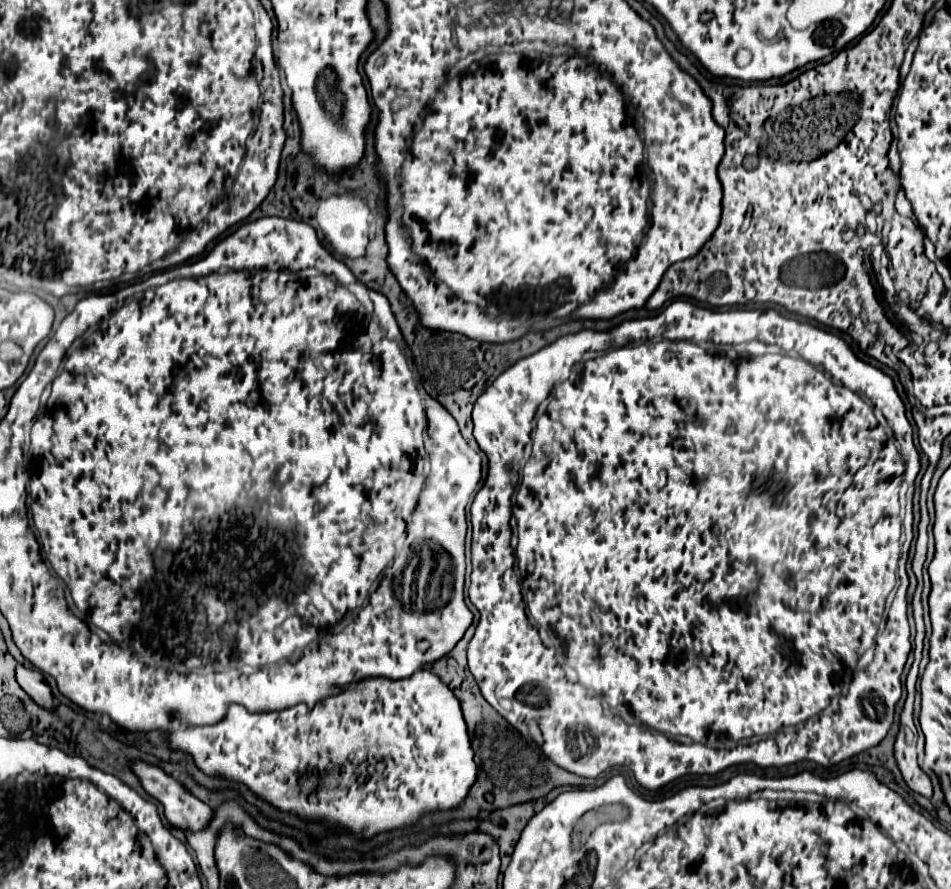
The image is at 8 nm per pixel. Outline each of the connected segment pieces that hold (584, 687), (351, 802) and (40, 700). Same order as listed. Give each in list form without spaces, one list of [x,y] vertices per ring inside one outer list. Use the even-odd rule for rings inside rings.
[[[672,301],[666,309],[662,309],[654,317],[624,321],[622,325],[618,325],[618,327],[614,327],[610,331],[584,329],[584,331],[574,333],[574,335],[564,335],[564,337],[556,339],[554,343],[550,343],[548,347],[544,347],[542,351],[538,351],[538,353],[534,353],[530,357],[524,357],[522,361],[516,361],[510,369],[506,369],[502,375],[498,375],[494,379],[494,383],[482,393],[482,397],[474,405],[472,419],[474,419],[474,439],[478,441],[480,449],[488,455],[488,477],[486,477],[484,487],[476,493],[474,503],[472,503],[472,511],[470,511],[470,521],[472,521],[472,533],[474,535],[472,535],[472,573],[470,576],[470,589],[468,589],[470,593],[468,595],[470,595],[470,601],[474,603],[474,607],[480,611],[480,621],[478,621],[478,627],[476,627],[476,633],[474,633],[472,641],[468,643],[468,667],[470,667],[474,679],[476,679],[478,687],[480,687],[482,697],[510,725],[514,725],[514,719],[538,719],[542,735],[544,735],[542,751],[546,753],[546,757],[550,757],[550,761],[554,761],[558,767],[562,767],[562,769],[566,769],[570,773],[576,773],[580,777],[592,777],[592,779],[598,777],[608,767],[626,765],[626,767],[632,769],[632,773],[636,775],[636,781],[642,787],[654,791],[654,789],[658,789],[658,787],[674,781],[680,775],[686,775],[686,773],[700,773],[700,775],[708,773],[708,775],[712,775],[712,773],[718,773],[718,771],[722,771],[722,769],[726,769],[730,765],[738,765],[738,763],[756,763],[760,767],[770,767],[770,765],[780,767],[780,765],[786,765],[786,763],[796,763],[796,761],[808,759],[808,761],[814,761],[818,765],[830,767],[830,765],[836,765],[836,763],[840,763],[840,761],[844,761],[844,759],[848,759],[852,755],[858,755],[860,751],[866,751],[866,749],[878,745],[886,737],[886,733],[888,733],[888,729],[890,729],[890,725],[894,721],[894,705],[896,705],[896,701],[902,695],[900,675],[902,675],[906,657],[908,657],[910,647],[912,647],[910,645],[910,625],[908,625],[907,619],[908,603],[906,594],[909,579],[906,572],[906,563],[913,540],[914,484],[920,471],[921,462],[919,452],[913,442],[912,425],[906,419],[904,403],[902,403],[902,399],[896,393],[894,381],[890,377],[886,377],[882,371],[878,371],[876,367],[860,361],[840,337],[836,337],[836,335],[821,328],[818,329],[818,327],[808,322],[788,319],[788,317],[780,315],[776,309],[728,309],[728,311],[716,311],[716,309],[692,305],[688,301]],[[668,327],[672,329],[674,337],[672,335],[666,337]],[[586,351],[602,353],[602,355],[584,363],[582,362],[582,355]],[[562,365],[568,365],[568,374],[567,371],[563,371],[562,373]],[[550,389],[552,389],[552,397],[550,397],[548,409],[538,417],[536,431],[530,437],[530,433],[532,433],[532,421],[534,421],[534,415],[536,415],[536,407],[540,405],[542,399],[546,399],[550,395]],[[875,408],[876,411],[884,413],[883,417],[886,420],[886,424],[883,422],[880,424],[880,421],[876,419]],[[530,439],[532,439],[532,453],[530,453],[528,463],[522,469],[522,481],[520,481],[519,489],[519,485],[516,487],[516,483],[518,483],[518,461],[522,459],[522,449],[524,449],[524,445],[530,443]],[[902,471],[904,471],[903,480],[901,480],[900,485]],[[514,487],[516,487],[515,490],[518,490],[518,495],[516,495],[516,507],[512,511],[510,509],[512,507],[510,499],[512,499]],[[512,513],[516,517],[516,527],[518,527],[516,557],[518,557],[518,571],[520,571],[520,576],[516,572],[514,549],[510,545],[512,537],[510,515]],[[840,687],[842,687],[842,691],[838,701],[838,711],[834,711],[832,715],[822,715],[822,711],[830,705],[830,699],[838,695]],[[728,741],[736,741],[738,745],[736,747],[718,747],[718,749],[712,747],[716,743],[728,743]]]
[[[418,671],[412,677],[398,679],[398,681],[394,681],[394,679],[382,679],[382,677],[368,679],[368,681],[362,681],[358,685],[352,685],[344,693],[323,699],[320,703],[316,703],[316,707],[308,707],[306,703],[298,703],[296,707],[290,707],[290,709],[284,709],[284,711],[250,713],[248,709],[244,709],[240,705],[230,705],[226,719],[222,719],[220,723],[206,725],[206,727],[174,729],[170,733],[170,745],[172,745],[172,749],[180,749],[180,751],[186,751],[186,753],[192,753],[196,765],[204,773],[208,773],[208,775],[222,775],[226,779],[240,781],[240,783],[248,785],[262,799],[264,799],[264,791],[266,789],[290,789],[286,793],[286,799],[294,799],[294,805],[310,805],[310,809],[316,809],[316,813],[314,813],[316,817],[324,817],[326,815],[330,825],[336,825],[338,829],[350,829],[350,831],[354,831],[354,833],[358,833],[362,837],[372,837],[378,831],[417,826],[420,819],[425,814],[432,812],[432,809],[450,809],[450,807],[456,807],[466,797],[470,785],[476,781],[474,751],[470,747],[470,739],[468,739],[468,733],[466,733],[466,723],[462,719],[460,703],[452,695],[452,691],[438,677],[434,677],[428,671]]]
[[[22,665],[16,667],[16,673],[18,673],[18,683],[20,687],[44,709],[48,711],[54,711],[56,709],[56,701],[54,701],[54,695],[48,687],[48,683],[44,681],[42,673],[40,671],[34,671],[34,669],[26,669]]]

